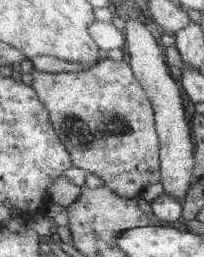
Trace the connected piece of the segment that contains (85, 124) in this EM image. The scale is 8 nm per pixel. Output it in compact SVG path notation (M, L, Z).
M106 58L86 70L47 73L33 69L32 76L32 85L50 110L56 134L67 145L76 167L99 175L110 190L128 199L138 198L147 187L163 180L161 139L157 130L155 106L136 79L130 63Z

